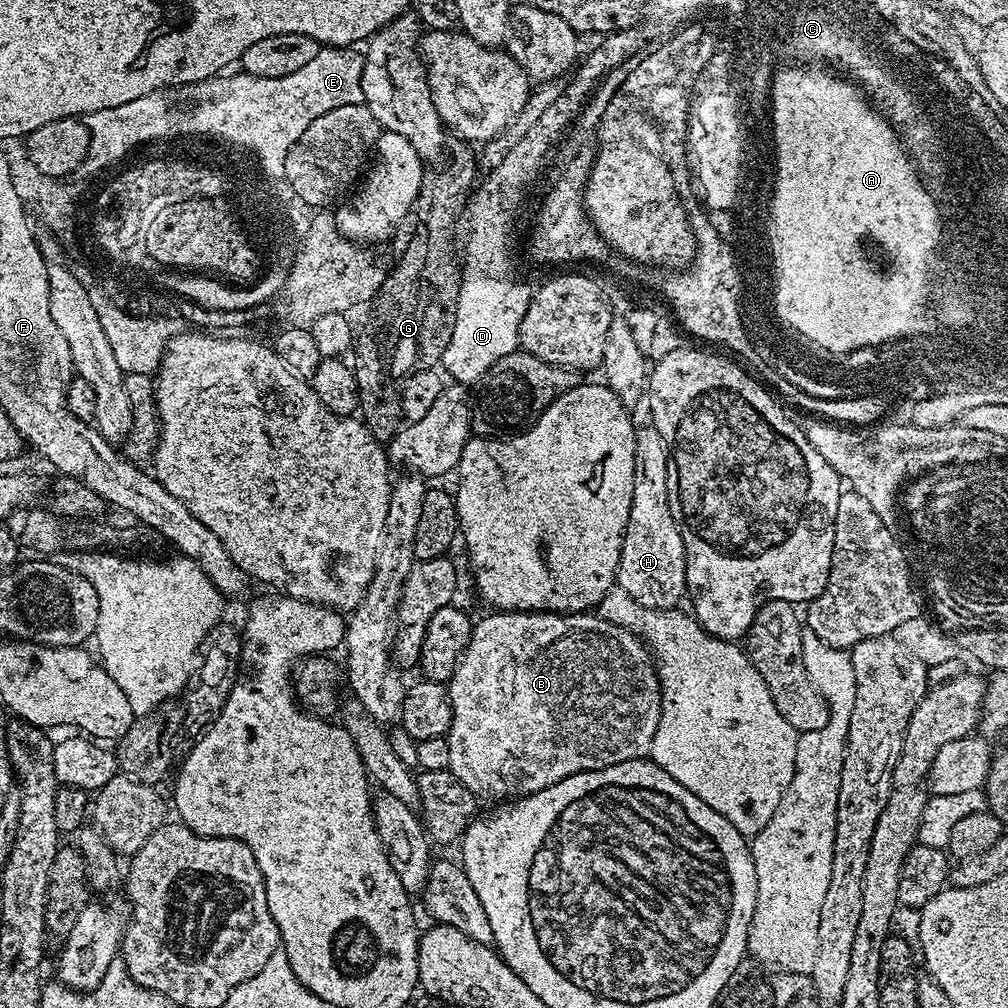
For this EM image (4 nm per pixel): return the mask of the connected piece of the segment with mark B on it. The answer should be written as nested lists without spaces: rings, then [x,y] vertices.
[[[496,610],[491,613],[493,616],[484,616],[481,620],[477,619],[472,626],[472,633],[468,639],[468,644],[464,647],[464,655],[461,656],[452,677],[448,679],[446,685],[448,689],[448,701],[452,707],[452,721],[448,727],[448,745],[450,746],[450,762],[447,771],[454,774],[454,778],[458,778],[458,782],[462,782],[462,786],[466,786],[466,790],[473,792],[478,798],[484,796],[488,800],[496,800],[492,802],[504,802],[509,798],[523,798],[542,790],[546,786],[554,786],[554,782],[562,782],[562,778],[570,778],[579,772],[593,772],[594,770],[602,770],[606,766],[614,766],[621,764],[627,760],[643,760],[652,751],[652,743],[654,742],[654,730],[658,730],[658,718],[660,717],[660,673],[658,665],[651,652],[648,651],[648,645],[643,643],[639,636],[635,636],[628,628],[623,628],[617,624],[612,624],[608,620],[604,620],[601,616],[595,614],[561,614],[559,612],[506,612]]]

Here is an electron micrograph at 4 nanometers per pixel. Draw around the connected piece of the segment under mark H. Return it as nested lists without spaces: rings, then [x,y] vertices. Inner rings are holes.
[[[651,426],[637,427],[634,442],[634,498],[622,538],[616,584],[647,608],[675,608],[686,596],[686,550],[678,522],[670,514],[668,447]]]

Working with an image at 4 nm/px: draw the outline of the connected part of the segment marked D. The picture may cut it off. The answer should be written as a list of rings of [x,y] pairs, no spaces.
[[[515,279],[513,284],[500,284],[500,280],[472,280],[472,284],[464,288],[464,296],[458,294],[454,330],[442,361],[443,371],[448,371],[455,383],[475,385],[476,379],[486,374],[490,366],[506,358],[506,354],[517,351],[522,318],[526,306],[530,306],[532,293],[531,287]]]

